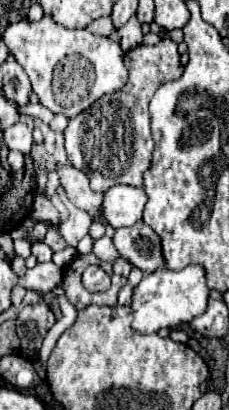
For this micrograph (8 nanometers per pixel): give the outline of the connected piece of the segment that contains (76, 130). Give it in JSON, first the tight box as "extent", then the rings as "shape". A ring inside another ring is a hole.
{"extent":[64,37,184,193],"shape":[[[168,37],[154,47],[138,45],[136,49],[130,49],[124,55],[124,65],[128,69],[128,81],[122,91],[106,97],[108,103],[104,107],[100,99],[90,109],[70,119],[64,131],[68,161],[88,175],[90,189],[96,193],[106,193],[114,185],[142,187],[142,179],[152,163],[154,151],[148,103],[162,83],[178,79],[184,71],[178,45]]]}

